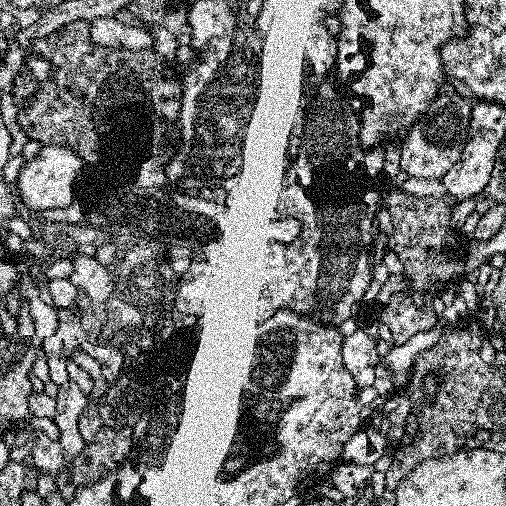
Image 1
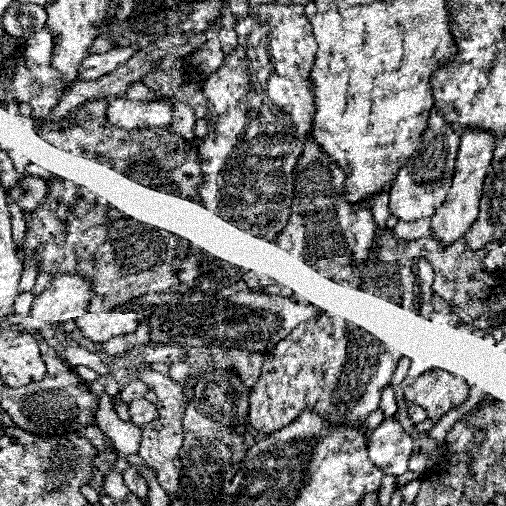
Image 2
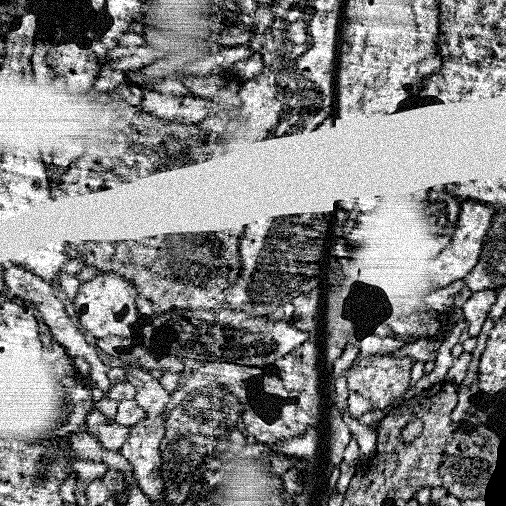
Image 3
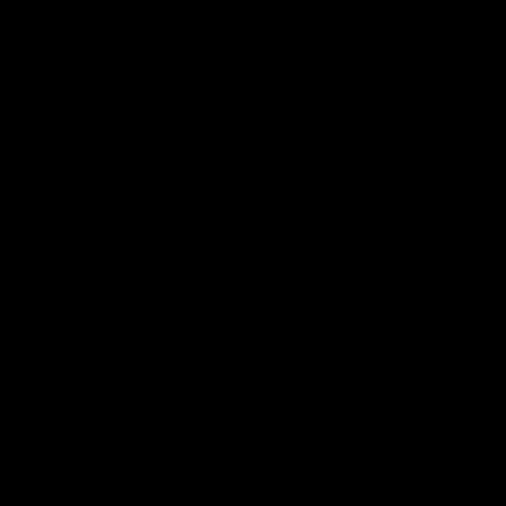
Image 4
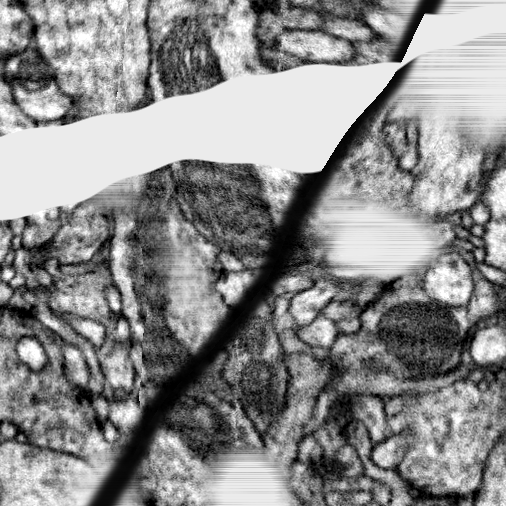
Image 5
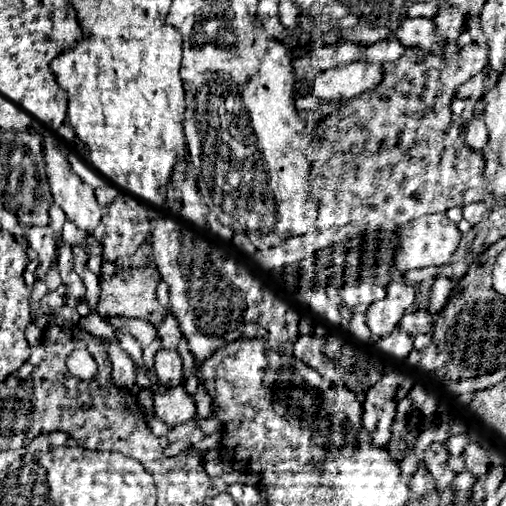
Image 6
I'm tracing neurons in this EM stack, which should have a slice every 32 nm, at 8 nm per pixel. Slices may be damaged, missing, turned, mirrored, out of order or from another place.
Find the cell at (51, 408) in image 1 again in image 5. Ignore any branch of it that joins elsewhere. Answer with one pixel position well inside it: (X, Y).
(388, 455)

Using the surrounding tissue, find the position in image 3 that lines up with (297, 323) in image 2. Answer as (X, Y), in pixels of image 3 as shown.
(295, 344)

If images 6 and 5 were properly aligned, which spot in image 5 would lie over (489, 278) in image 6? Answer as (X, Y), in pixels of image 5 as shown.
(423, 283)

